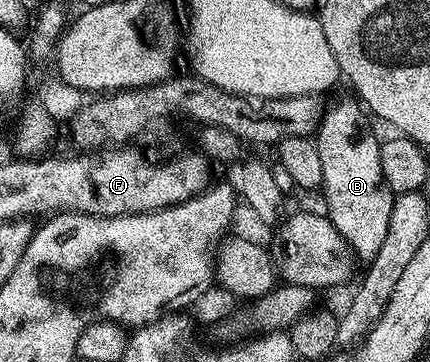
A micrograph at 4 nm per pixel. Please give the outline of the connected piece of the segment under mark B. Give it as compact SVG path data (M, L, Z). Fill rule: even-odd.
M358 101L335 102L322 111L319 129L314 135L317 152L321 152L323 193L327 196L326 217L360 259L377 256L385 232L389 232L389 214L393 212L393 197L381 172L380 139L371 131L372 119Z

